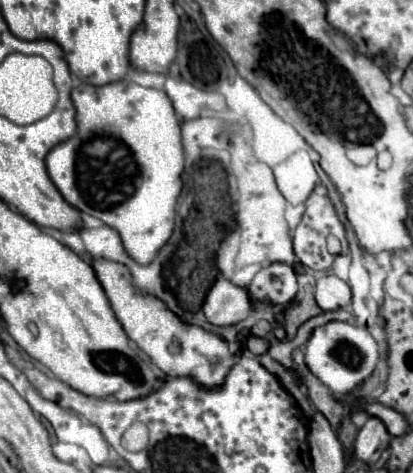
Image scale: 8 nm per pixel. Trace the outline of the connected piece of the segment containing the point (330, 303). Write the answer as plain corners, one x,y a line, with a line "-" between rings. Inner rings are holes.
324,275
316,281
316,303
322,311
336,311
340,307
346,307
352,299
350,287
346,281
338,279
336,275

